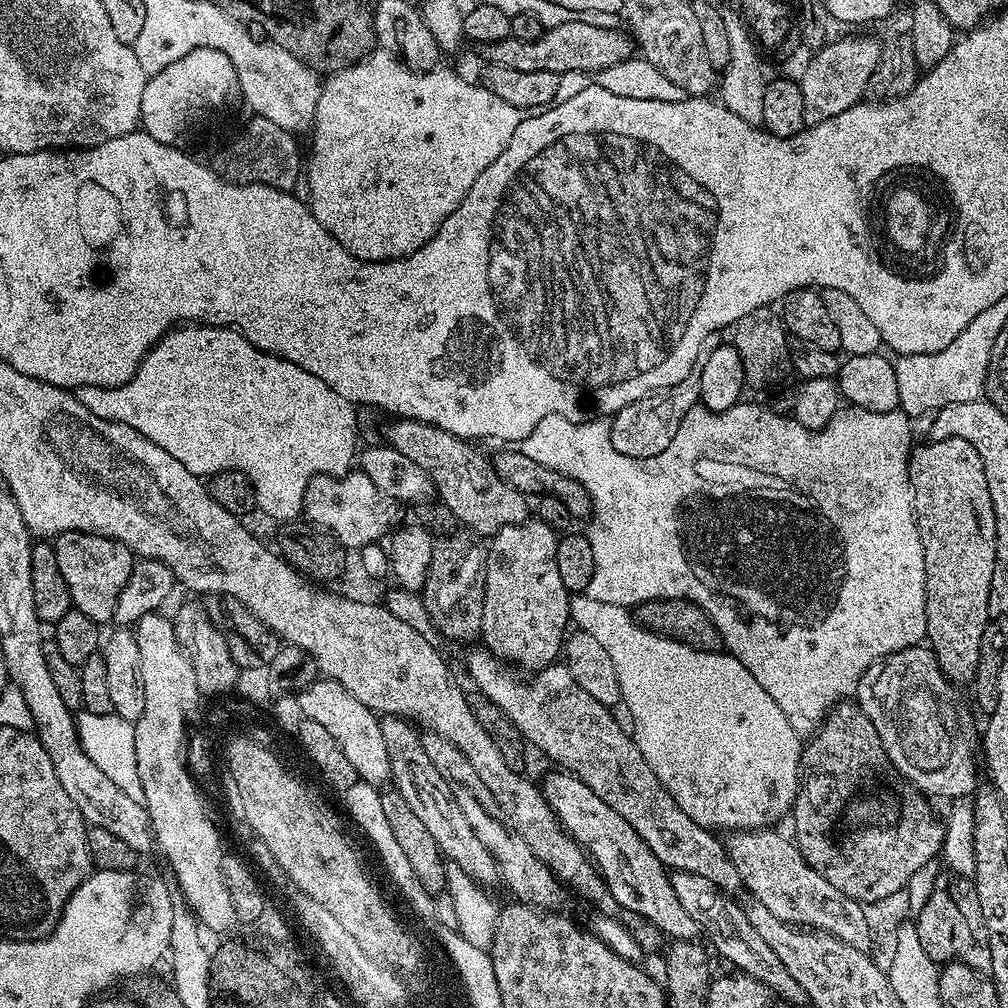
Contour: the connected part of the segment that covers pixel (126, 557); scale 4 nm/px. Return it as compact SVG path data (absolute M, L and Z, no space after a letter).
M62 532L55 537L54 547L58 570L66 578L73 609L86 614L95 624L107 625L118 606L118 594L122 594L122 586L126 586L126 578L132 573L132 551L122 542L93 532Z

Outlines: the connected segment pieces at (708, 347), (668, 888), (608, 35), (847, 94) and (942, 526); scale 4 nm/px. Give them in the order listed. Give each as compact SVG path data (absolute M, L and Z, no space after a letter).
M710 333L702 342L702 347L698 349L696 367L690 370L690 374L686 374L686 378L682 378L682 382L678 382L673 388L666 388L652 393L651 396L644 396L638 402L614 413L610 420L612 445L614 450L618 450L618 454L626 454L635 460L645 460L662 454L662 450L666 450L666 446L674 442L674 434L678 434L678 426L682 426L682 418L686 418L690 409L697 407L700 398L699 368L706 366L710 354L720 343L722 343L721 333Z
M567 770L552 771L556 772L550 773L542 783L544 797L548 799L565 832L588 853L617 905L625 908L625 913L649 920L665 937L672 936L668 938L673 941L696 940L702 932L700 924L690 916L682 902L678 902L669 869L652 853L638 830L634 830L634 826L630 826L630 822L626 822L618 810L606 806L606 802L602 802L602 798L598 798L598 794L594 794L586 782Z
M570 21L545 30L536 41L520 41L513 38L487 45L487 63L510 66L510 70L550 70L563 77L566 72L595 74L618 62L633 59L634 41L627 31L619 27L602 29L584 22Z
M868 36L835 40L815 53L812 61L805 66L804 73L798 76L805 125L826 122L826 118L834 118L834 114L842 114L842 110L850 110L850 106L861 103L868 92L870 78L880 64L881 41L871 40Z
M946 438L945 440L929 439L928 444L917 443L912 449L912 455L908 457L908 473L910 474L910 486L912 487L912 503L916 505L916 525L922 538L922 550L924 551L924 569L926 570L926 630L927 639L937 639L946 644L946 655L952 677L958 682L975 680L980 651L982 650L982 638L984 631L988 629L990 617L988 615L988 603L990 602L990 586L994 578L994 566L996 565L996 515L990 498L990 486L986 482L986 466L982 466L982 458L966 438Z

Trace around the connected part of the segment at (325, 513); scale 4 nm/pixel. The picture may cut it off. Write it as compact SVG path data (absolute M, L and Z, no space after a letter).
M352 470L342 477L313 477L306 486L302 516L309 525L331 532L345 549L359 550L368 544L383 541L393 531L395 507L397 505L376 487L365 472Z

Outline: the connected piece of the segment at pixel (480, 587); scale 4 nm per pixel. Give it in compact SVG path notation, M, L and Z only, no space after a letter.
M444 536L435 541L429 573L422 589L422 599L433 629L460 644L480 636L484 609L486 548L479 539L468 536Z

